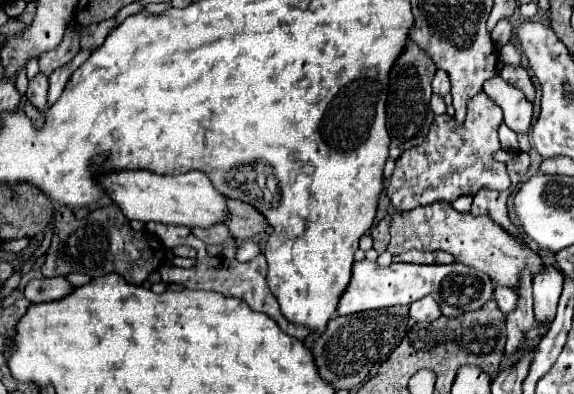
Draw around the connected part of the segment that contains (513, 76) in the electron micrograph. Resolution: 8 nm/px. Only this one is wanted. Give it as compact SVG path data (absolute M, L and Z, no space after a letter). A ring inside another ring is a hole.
M505 64L505 68L501 70L501 78L503 78L505 82L509 82L511 86L521 88L521 90L527 94L529 102L535 100L535 88L533 88L533 82L531 82L531 78L529 78L529 74L527 74L527 70L525 70L523 66L511 66L511 64Z

